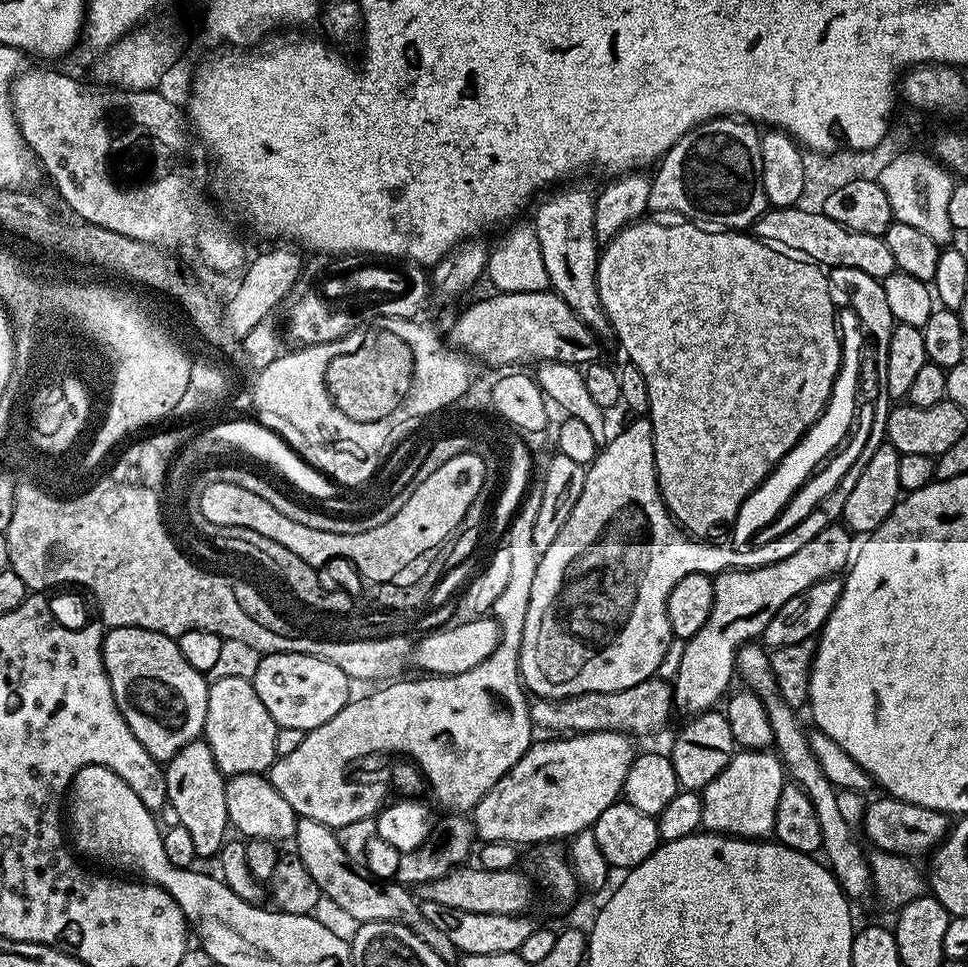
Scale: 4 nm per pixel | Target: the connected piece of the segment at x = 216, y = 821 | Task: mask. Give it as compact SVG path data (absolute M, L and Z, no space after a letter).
M207 741L188 743L164 769L167 803L176 808L180 824L189 831L197 857L202 860L217 857L226 842L230 823L226 808L226 778L218 770Z

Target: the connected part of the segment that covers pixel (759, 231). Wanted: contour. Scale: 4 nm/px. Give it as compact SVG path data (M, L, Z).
M799 207L775 208L757 218L754 225L756 239L773 245L793 256L799 256L825 269L853 268L870 274L874 279L884 281L897 271L890 246L886 246L883 236L858 234L830 218L824 211L810 214Z

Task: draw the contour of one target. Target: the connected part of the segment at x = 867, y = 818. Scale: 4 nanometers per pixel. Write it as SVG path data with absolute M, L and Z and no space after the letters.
M887 794L881 795L881 800L876 800L868 809L865 810L864 816L862 812L862 824L864 820L864 832L868 835L871 846L878 852L889 852L895 856L905 858L917 858L916 856L927 857L935 852L938 845L947 838L950 831L949 813L939 812L938 810L930 810L930 806L914 806L914 802L906 802L905 800L896 800L893 796Z

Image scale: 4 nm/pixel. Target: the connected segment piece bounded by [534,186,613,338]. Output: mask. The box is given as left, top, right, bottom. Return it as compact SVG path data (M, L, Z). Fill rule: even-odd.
M560 186L547 193L549 196L537 206L536 220L534 219L538 246L542 246L542 262L546 262L548 287L562 298L562 302L566 302L566 306L570 306L570 310L574 310L574 314L578 314L578 318L582 318L582 322L586 322L586 326L597 337L611 337L612 324L604 313L602 298L596 285L596 202L591 191L588 193L584 188L564 187L568 186Z

